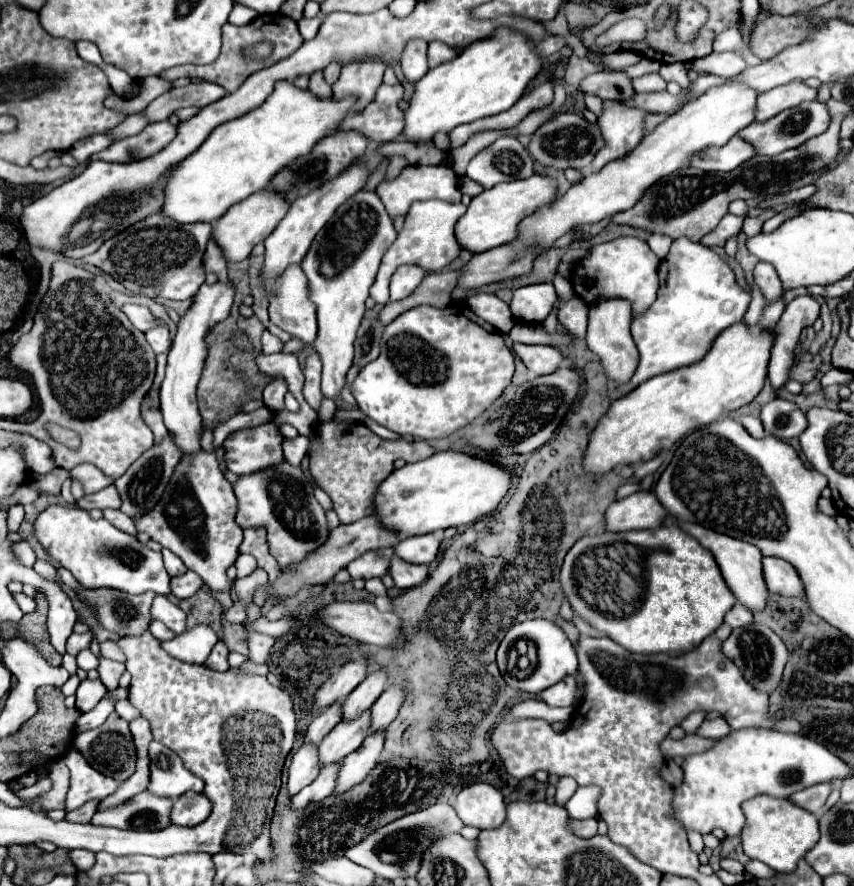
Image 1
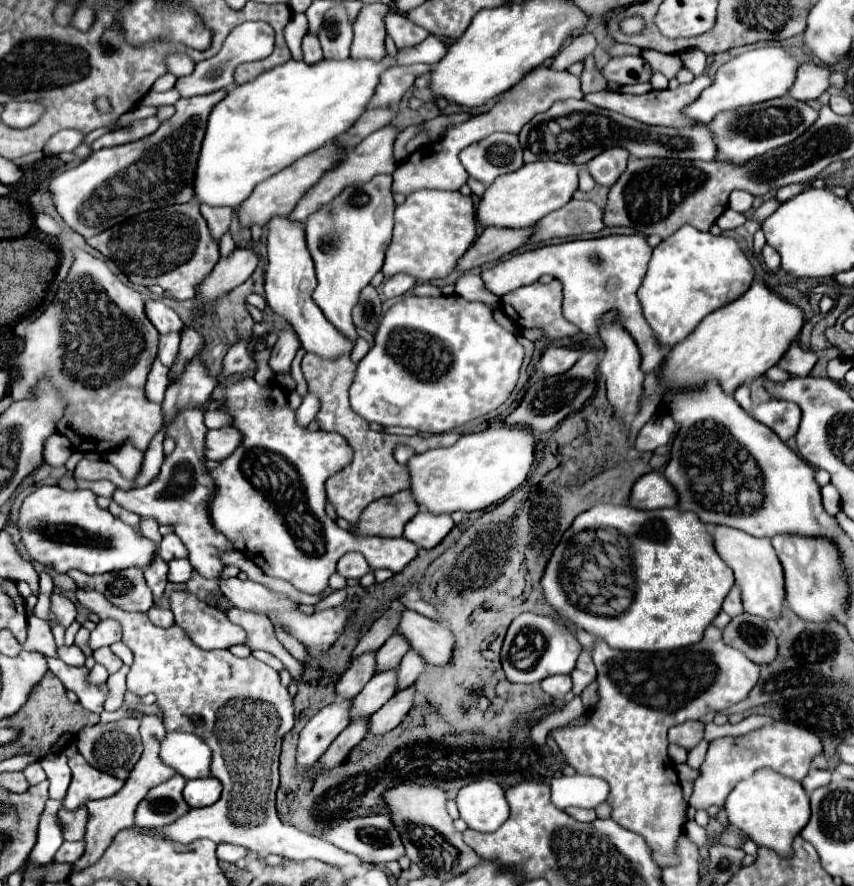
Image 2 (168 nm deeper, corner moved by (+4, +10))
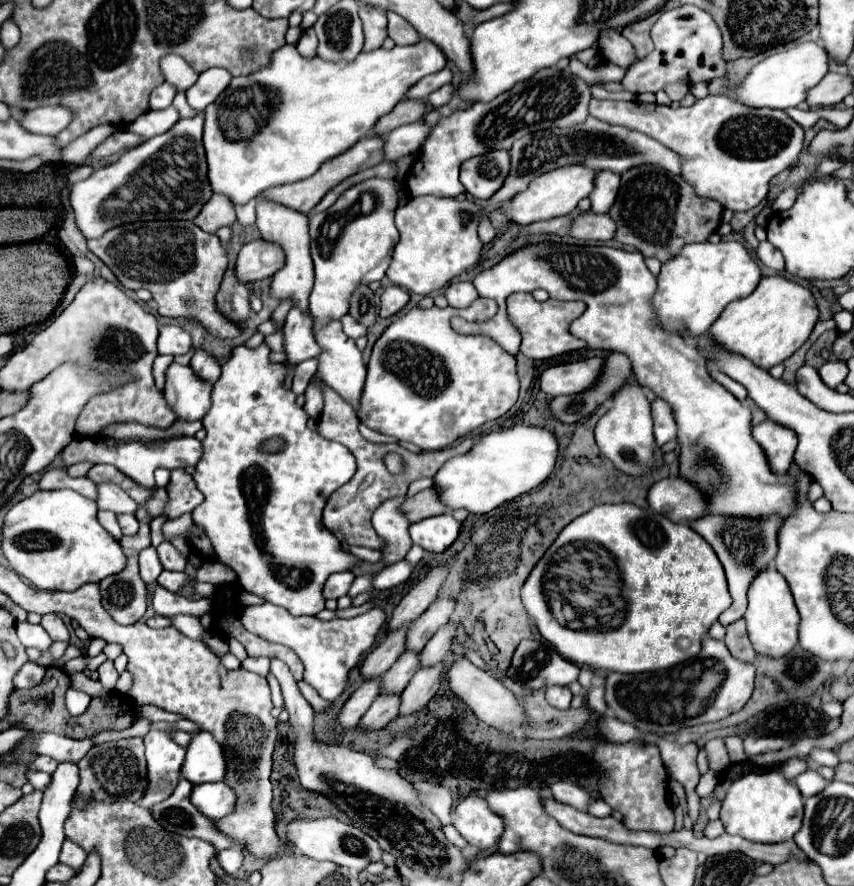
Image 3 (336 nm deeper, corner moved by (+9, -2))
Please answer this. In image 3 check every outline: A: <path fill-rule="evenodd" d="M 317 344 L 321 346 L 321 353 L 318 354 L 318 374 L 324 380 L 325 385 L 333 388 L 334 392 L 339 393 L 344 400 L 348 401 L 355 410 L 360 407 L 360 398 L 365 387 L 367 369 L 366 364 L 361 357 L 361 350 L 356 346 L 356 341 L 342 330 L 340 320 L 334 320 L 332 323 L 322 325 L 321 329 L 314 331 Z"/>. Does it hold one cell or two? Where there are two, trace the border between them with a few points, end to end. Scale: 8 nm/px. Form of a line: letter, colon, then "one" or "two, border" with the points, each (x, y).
A: one

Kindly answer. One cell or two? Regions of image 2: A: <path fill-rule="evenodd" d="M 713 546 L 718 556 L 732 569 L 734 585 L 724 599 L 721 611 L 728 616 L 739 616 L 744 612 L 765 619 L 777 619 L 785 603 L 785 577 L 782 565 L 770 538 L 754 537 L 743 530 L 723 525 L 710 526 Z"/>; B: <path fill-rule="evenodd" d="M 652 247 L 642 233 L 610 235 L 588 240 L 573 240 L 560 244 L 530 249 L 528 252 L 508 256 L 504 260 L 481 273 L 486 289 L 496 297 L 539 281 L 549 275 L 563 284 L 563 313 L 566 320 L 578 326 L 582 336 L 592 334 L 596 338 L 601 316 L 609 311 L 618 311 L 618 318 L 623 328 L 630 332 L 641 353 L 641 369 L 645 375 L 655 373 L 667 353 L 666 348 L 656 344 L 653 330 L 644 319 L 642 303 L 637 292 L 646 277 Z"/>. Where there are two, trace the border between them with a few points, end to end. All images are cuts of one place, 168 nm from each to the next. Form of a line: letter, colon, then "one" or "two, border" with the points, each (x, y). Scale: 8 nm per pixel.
A: two, border (733, 586), (740, 592), (744, 611)
B: one

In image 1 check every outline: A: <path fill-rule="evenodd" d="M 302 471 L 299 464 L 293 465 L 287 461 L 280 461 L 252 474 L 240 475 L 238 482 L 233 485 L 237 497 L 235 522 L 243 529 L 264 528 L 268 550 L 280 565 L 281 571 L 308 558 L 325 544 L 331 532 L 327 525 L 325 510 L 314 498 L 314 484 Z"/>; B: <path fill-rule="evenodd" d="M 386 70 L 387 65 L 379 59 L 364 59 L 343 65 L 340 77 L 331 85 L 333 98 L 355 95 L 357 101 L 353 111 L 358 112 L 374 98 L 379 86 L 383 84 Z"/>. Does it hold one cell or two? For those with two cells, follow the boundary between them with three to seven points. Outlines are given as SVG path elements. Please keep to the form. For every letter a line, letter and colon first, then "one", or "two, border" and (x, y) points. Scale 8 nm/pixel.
A: one
B: one

